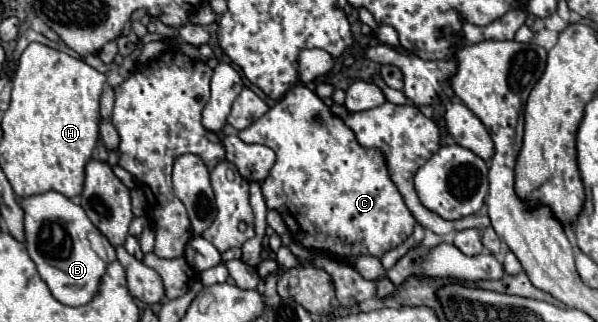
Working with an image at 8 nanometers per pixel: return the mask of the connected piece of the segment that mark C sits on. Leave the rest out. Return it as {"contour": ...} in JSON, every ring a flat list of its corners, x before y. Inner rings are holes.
{"contour":[[305,85,289,89,281,101,261,119,241,129,237,137,245,143,263,143,275,151,277,161,263,183,263,197,269,209,281,213,291,239,303,247,323,249,341,259,351,255,383,257,385,251,401,245,413,233,415,219,407,205,403,205,403,197,399,197,395,185,391,185,383,155,375,153,375,149,363,149,355,137,351,137,351,129,347,129,339,117,331,117,331,109]]}

